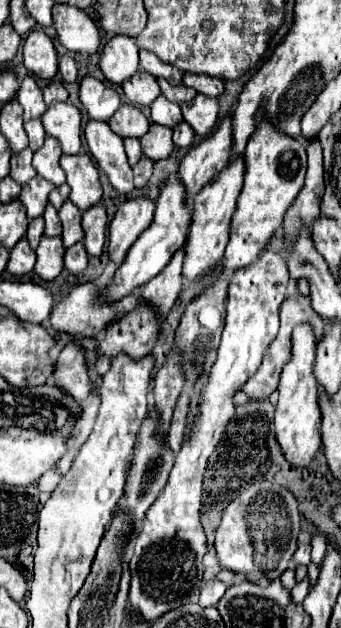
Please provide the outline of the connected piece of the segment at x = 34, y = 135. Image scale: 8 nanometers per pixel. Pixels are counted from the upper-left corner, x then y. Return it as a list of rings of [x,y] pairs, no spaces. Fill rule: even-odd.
[[[40,118],[24,122],[24,128],[26,128],[26,132],[28,132],[28,138],[30,138],[30,148],[32,148],[32,152],[36,152],[36,150],[42,146],[42,142],[44,142],[44,136],[46,136],[46,132],[44,132],[44,128],[42,128],[42,122],[40,122]]]

